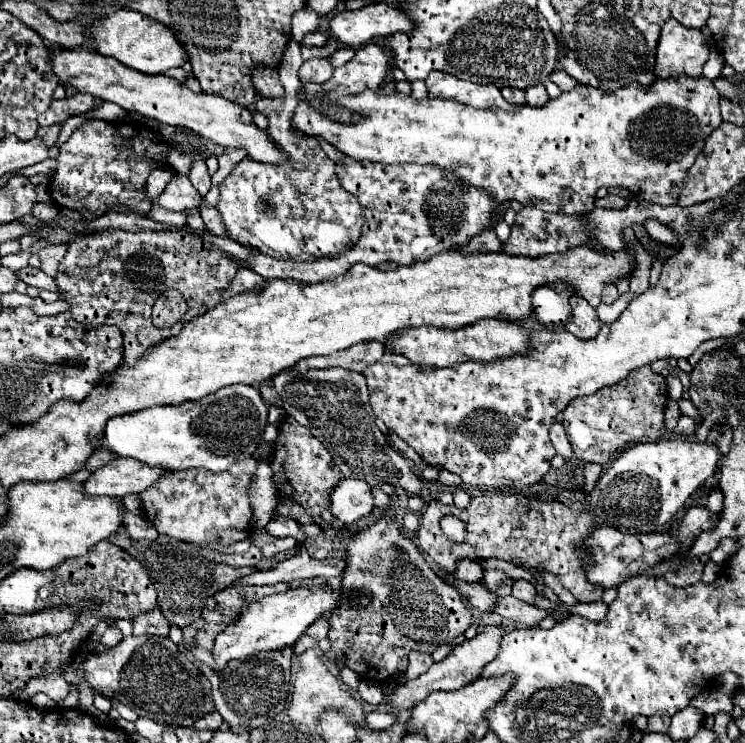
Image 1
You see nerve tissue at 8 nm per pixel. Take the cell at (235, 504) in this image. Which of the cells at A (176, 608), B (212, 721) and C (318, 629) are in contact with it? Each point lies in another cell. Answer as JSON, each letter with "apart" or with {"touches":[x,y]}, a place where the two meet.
{"A":{"touches":[176,538]},"B":"apart","C":"apart"}

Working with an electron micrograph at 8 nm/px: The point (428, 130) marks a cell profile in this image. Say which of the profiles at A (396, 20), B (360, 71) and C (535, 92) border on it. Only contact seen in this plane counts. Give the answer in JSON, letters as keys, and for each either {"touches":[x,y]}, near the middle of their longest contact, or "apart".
{"A":"apart","B":{"touches":[347,89]},"C":{"touches":[537,106]}}

